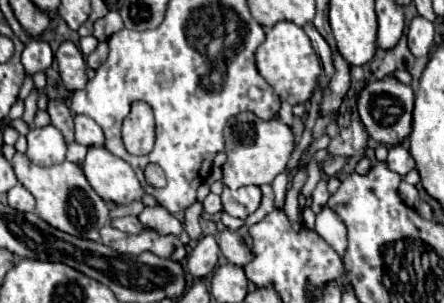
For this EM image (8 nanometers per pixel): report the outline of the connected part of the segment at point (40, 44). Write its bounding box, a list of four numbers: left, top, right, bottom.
[22,39,52,75]

